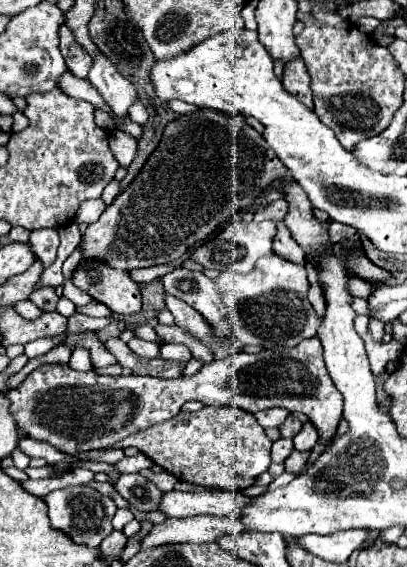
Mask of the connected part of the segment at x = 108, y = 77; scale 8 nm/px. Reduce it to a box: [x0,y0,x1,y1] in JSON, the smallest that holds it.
[87,51,137,129]

